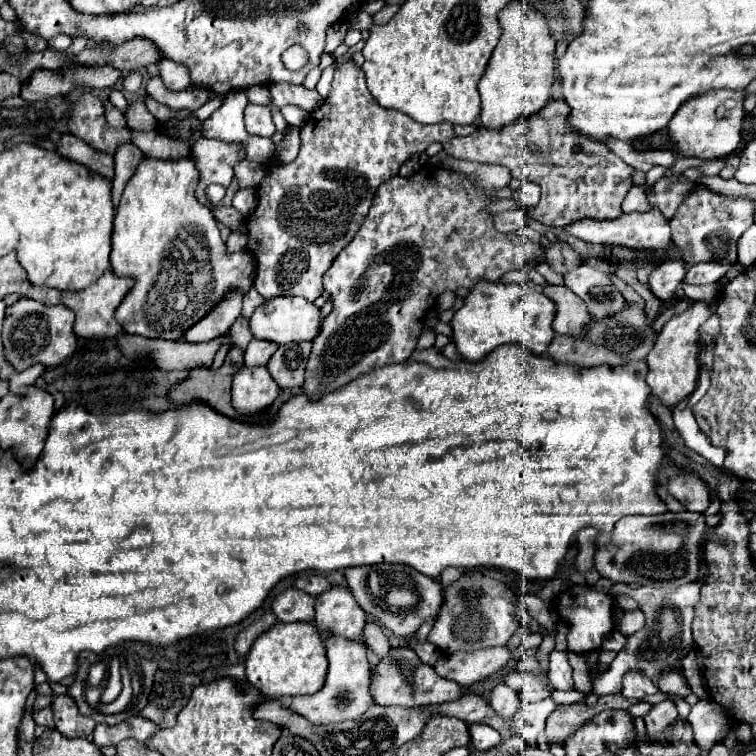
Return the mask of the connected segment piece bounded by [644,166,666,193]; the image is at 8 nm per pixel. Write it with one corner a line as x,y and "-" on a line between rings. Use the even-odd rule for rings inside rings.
654,166
645,175
646,183
644,186
645,193
649,193
650,188
661,178
666,168
662,166

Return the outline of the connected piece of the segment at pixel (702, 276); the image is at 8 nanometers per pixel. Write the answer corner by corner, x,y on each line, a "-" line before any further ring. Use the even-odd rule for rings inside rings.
706,262
698,266
690,266
686,280
690,284
716,284
734,266
736,264
720,264
720,262

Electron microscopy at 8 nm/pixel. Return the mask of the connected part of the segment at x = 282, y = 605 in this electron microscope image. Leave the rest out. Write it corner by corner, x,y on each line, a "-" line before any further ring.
288,588
272,602
272,612
280,622
312,622
314,620
314,596

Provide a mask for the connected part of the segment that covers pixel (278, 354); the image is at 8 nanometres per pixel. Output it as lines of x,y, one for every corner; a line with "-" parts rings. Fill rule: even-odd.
298,342
292,346
280,346
268,362
268,370
280,388
300,388
304,384
304,372
312,342

